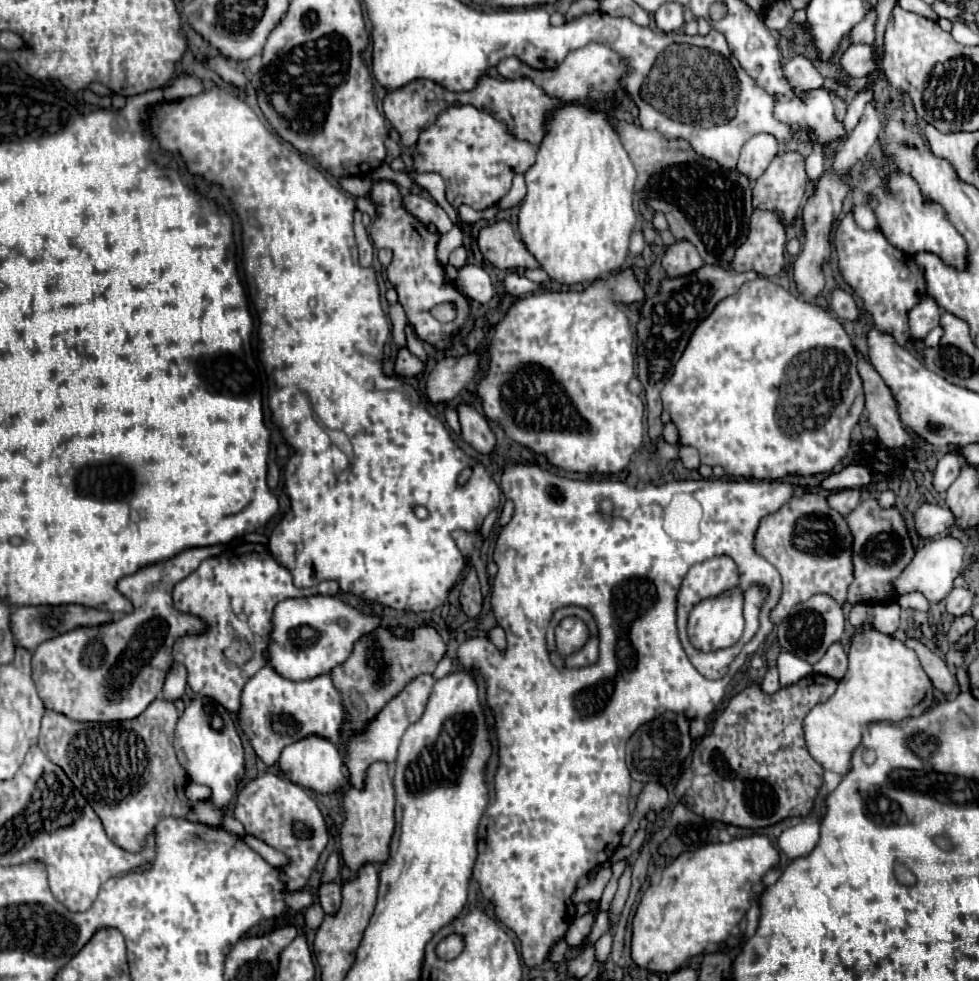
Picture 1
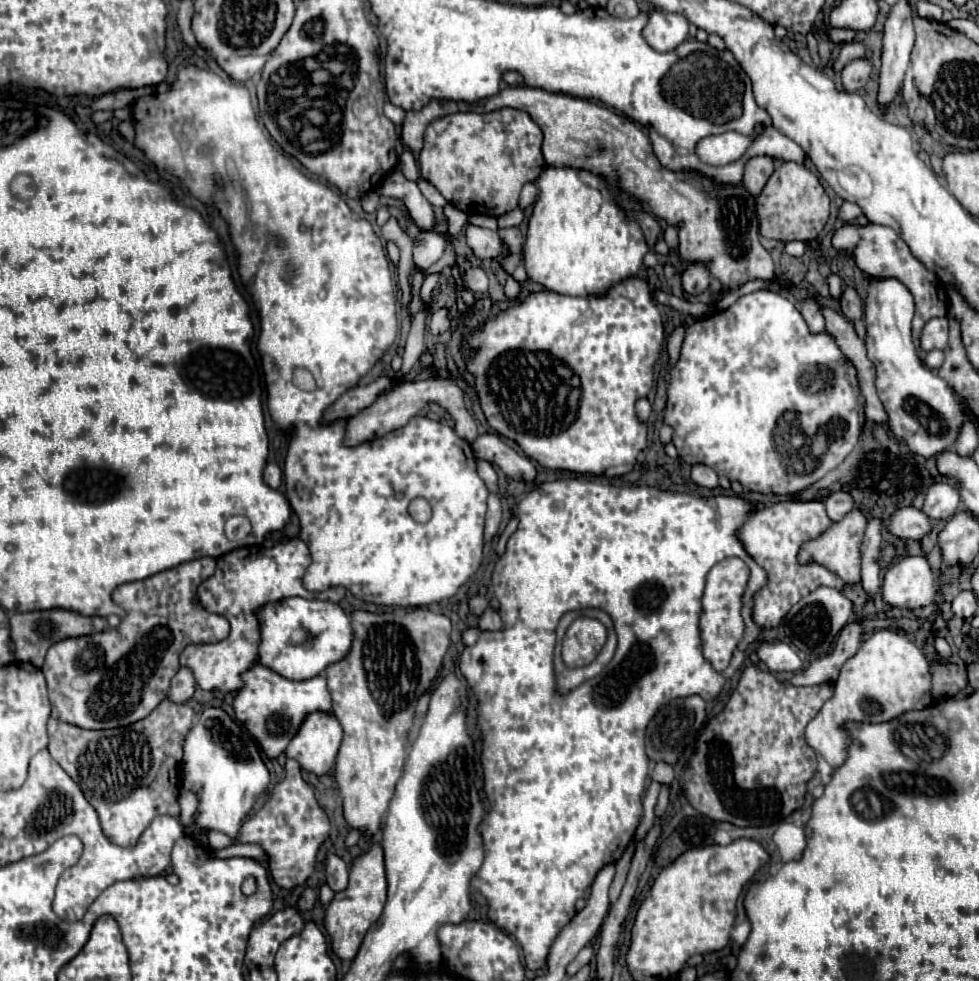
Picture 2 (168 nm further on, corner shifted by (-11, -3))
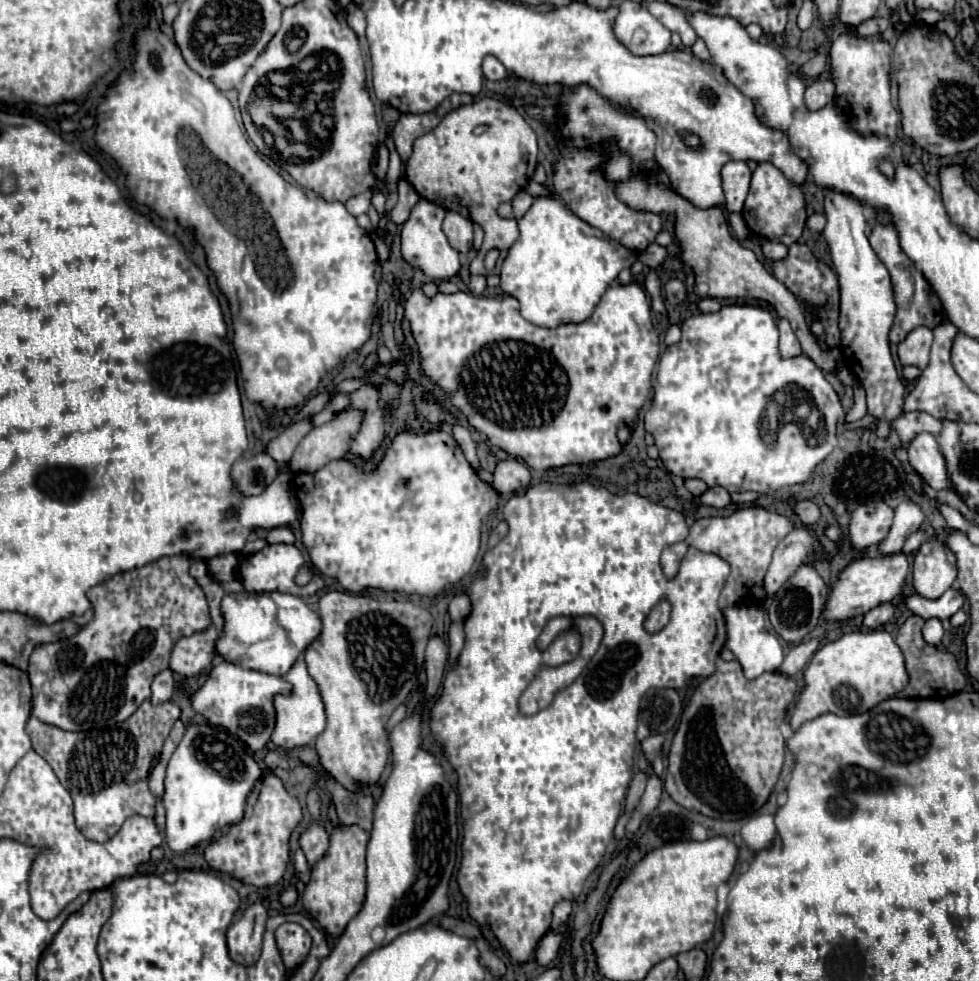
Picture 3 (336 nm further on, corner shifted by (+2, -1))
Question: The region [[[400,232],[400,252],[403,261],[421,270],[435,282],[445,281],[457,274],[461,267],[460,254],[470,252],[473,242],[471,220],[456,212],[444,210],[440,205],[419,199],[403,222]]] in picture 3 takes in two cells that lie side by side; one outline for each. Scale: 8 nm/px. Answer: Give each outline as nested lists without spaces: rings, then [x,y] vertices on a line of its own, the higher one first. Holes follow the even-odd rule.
[[[419,199],[403,222],[400,232],[400,252],[403,261],[421,270],[435,282],[445,281],[457,274],[461,267],[459,252],[448,243],[443,231],[443,221],[447,210],[426,199]]]
[[[447,211],[443,221],[443,231],[448,243],[455,248],[459,254],[470,252],[473,242],[473,229],[471,220],[460,216],[456,212]]]

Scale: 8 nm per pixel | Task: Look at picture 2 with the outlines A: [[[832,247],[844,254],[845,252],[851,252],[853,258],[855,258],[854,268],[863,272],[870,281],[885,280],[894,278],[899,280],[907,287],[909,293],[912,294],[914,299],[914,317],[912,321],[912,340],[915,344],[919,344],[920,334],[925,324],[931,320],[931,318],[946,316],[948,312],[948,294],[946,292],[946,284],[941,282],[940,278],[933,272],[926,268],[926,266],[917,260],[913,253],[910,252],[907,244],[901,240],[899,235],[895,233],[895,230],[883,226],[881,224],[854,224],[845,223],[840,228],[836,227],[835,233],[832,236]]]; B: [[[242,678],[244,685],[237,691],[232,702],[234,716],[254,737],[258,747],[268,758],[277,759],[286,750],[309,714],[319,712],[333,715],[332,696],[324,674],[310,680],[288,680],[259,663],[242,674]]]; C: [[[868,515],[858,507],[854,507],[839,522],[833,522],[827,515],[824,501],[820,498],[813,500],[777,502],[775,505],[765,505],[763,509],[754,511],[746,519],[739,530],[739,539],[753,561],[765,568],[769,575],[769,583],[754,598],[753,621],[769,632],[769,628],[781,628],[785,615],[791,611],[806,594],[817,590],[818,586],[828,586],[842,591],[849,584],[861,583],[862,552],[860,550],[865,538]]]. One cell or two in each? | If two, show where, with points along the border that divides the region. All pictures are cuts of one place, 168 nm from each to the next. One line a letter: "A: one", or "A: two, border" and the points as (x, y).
A: one
B: one
C: two, border (834, 522), (818, 536), (809, 539), (797, 557), (802, 562), (817, 561), (848, 583)

